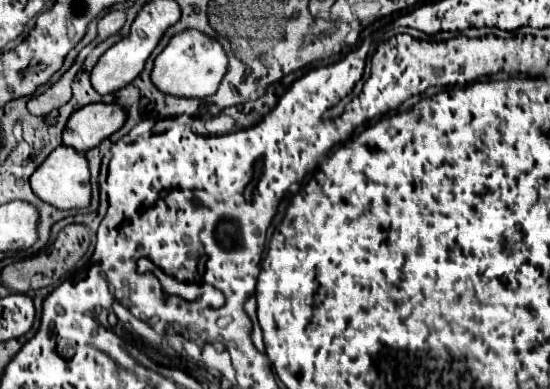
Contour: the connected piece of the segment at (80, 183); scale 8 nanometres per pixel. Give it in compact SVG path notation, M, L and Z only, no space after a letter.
M58 146L42 164L40 168L32 174L30 178L32 190L48 204L56 208L86 208L92 200L92 186L90 186L90 170L88 170L88 160L86 154L74 152L74 148L68 146Z

